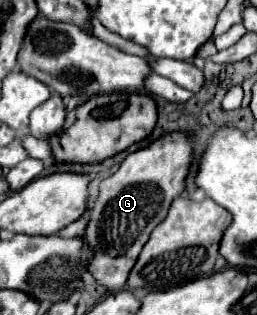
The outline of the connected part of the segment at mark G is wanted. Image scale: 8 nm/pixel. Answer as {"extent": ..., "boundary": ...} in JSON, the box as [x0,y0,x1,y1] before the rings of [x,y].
{"extent":[86,132,194,292],"boundary":[[[170,132],[170,134],[160,136],[152,144],[128,154],[128,158],[122,162],[120,170],[100,184],[100,196],[90,208],[92,214],[90,214],[90,222],[86,228],[86,240],[96,250],[96,256],[90,260],[88,270],[110,292],[118,292],[126,286],[128,274],[130,274],[142,246],[148,242],[150,232],[154,230],[156,224],[162,222],[172,200],[186,190],[186,178],[190,174],[192,154],[194,154],[194,150],[192,150],[190,136],[186,132]]]}

